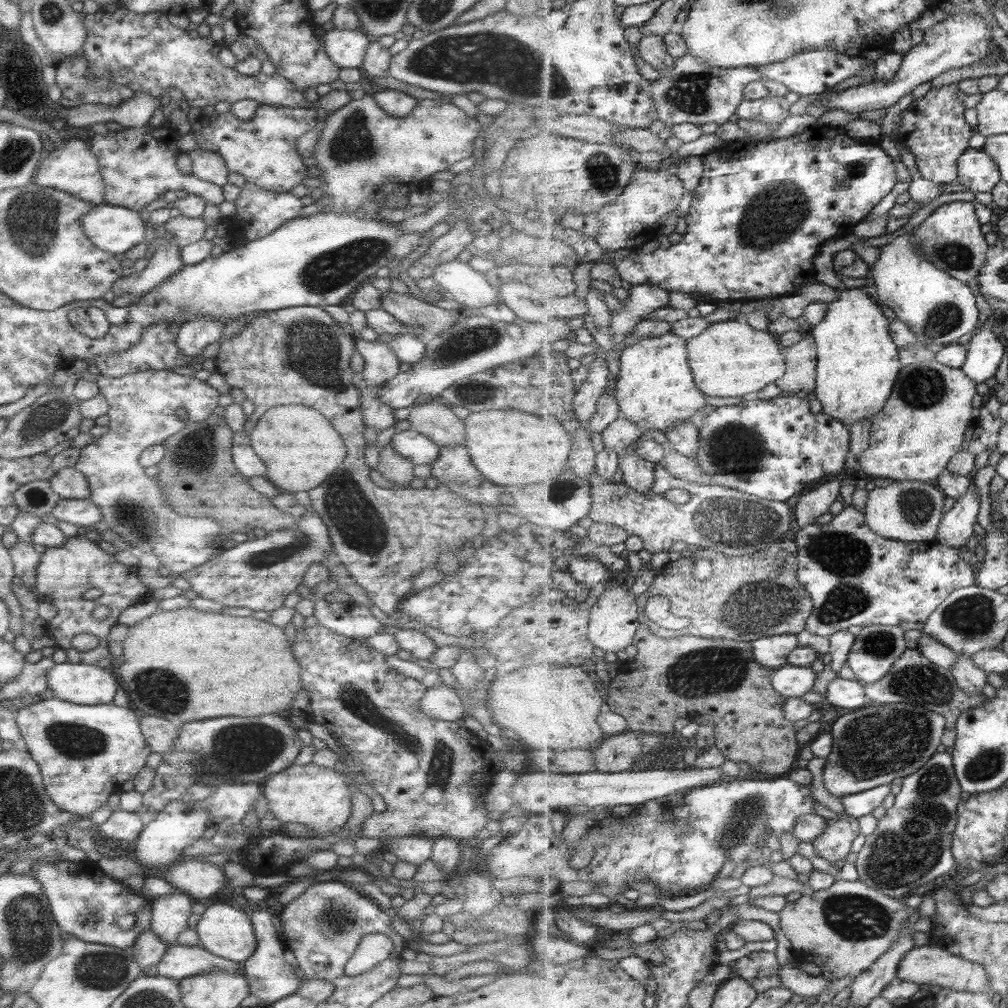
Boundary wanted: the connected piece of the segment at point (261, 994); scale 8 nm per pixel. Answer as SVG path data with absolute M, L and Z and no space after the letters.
M262 910L251 912L248 917L254 932L256 947L251 956L241 963L239 972L245 977L248 995L271 1004L275 1000L283 999L285 996L291 996L295 993L302 980L293 974L291 967L284 961L285 945L282 945L275 929L273 929L271 923L273 915L266 910Z

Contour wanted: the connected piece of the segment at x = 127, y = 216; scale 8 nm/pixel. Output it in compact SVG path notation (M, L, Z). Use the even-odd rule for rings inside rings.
M105 203L93 205L89 212L81 217L81 229L83 229L85 238L99 251L111 255L125 253L140 244L144 240L146 228L144 216L141 214Z

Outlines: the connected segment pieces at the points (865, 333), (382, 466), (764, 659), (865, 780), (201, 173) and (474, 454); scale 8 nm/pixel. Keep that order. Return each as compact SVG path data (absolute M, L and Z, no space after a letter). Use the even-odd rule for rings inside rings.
M845 288L839 299L828 306L821 324L812 327L811 335L818 344L818 372L814 393L822 404L822 412L848 427L860 420L872 420L882 412L903 368L900 361L901 349L891 336L889 318L877 304L881 304L879 298L876 303L873 302L862 288Z
M390 444L378 450L378 463L375 469L387 482L395 486L408 486L414 476L413 467L411 462L395 454Z
M796 634L763 637L751 643L754 646L755 658L771 670L785 666L788 663L789 654L800 646Z
M904 703L872 704L836 718L831 728L833 753L827 758L823 770L824 787L832 796L841 798L891 784L895 778L907 778L923 768L937 753L945 730L946 719L943 714Z
M195 149L188 152L191 160L191 174L199 180L222 187L228 175L223 159L214 152Z
M513 410L469 413L464 422L464 447L481 476L494 485L511 486L555 480L569 470L574 435L555 416L531 416Z

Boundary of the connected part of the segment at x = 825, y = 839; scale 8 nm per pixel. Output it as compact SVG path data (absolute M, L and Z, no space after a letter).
M847 814L836 820L828 820L825 833L813 841L815 853L829 863L844 860L851 853L851 846L859 836L860 829L859 819Z

